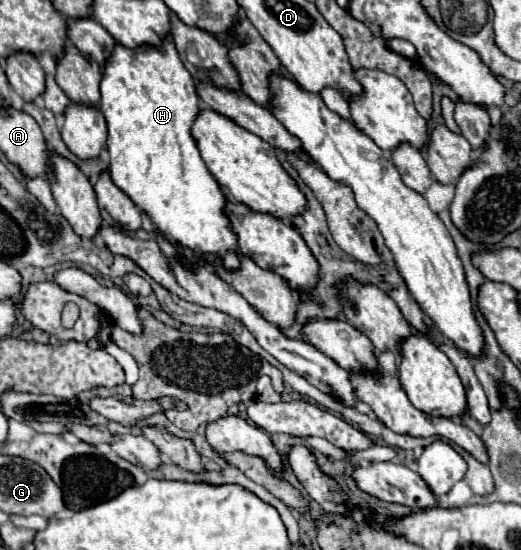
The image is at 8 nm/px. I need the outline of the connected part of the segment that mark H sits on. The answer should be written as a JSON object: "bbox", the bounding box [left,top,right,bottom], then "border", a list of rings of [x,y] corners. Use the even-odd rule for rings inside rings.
{"bbox":[100,38,240,270],"border":[[[162,38],[160,46],[140,46],[140,48],[134,48],[134,50],[130,50],[130,48],[126,48],[126,46],[122,46],[120,42],[116,42],[114,48],[112,48],[112,52],[110,52],[110,56],[108,56],[108,60],[104,60],[104,64],[102,64],[100,94],[102,94],[102,96],[100,96],[100,110],[102,110],[102,114],[106,116],[106,124],[108,124],[108,142],[106,142],[106,144],[108,144],[108,152],[110,152],[110,166],[108,166],[108,170],[110,170],[110,174],[112,174],[114,184],[116,184],[120,190],[124,190],[124,192],[132,198],[132,202],[134,202],[144,214],[150,216],[150,220],[154,222],[154,226],[156,226],[172,244],[176,244],[178,248],[188,248],[190,254],[192,254],[192,262],[202,264],[202,262],[200,262],[200,256],[202,256],[204,252],[214,252],[214,254],[220,256],[224,268],[228,268],[228,270],[238,268],[238,256],[236,256],[236,254],[238,254],[240,248],[238,248],[238,242],[236,242],[236,234],[232,232],[230,222],[228,222],[228,218],[226,218],[226,214],[224,214],[224,210],[222,210],[224,204],[226,204],[226,196],[222,194],[218,182],[216,182],[214,176],[208,172],[206,164],[202,162],[200,152],[198,152],[198,146],[196,146],[196,142],[194,142],[194,138],[192,138],[192,134],[190,134],[192,122],[196,120],[198,110],[200,110],[200,108],[198,108],[198,94],[196,94],[196,86],[194,86],[194,80],[192,80],[190,72],[184,68],[184,64],[182,64],[182,60],[180,60],[180,56],[178,56],[178,52],[176,52],[174,42],[168,40],[168,38]]]}

